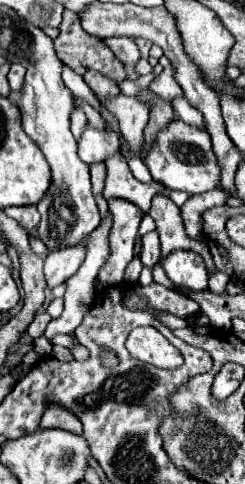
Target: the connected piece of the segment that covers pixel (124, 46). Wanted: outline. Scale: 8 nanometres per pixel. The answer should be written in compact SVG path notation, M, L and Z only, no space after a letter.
M110 37L110 39L104 39L104 43L114 51L114 55L120 61L124 61L124 67L128 69L128 79L130 81L138 79L140 75L136 73L134 67L136 67L136 63L140 59L140 51L138 51L134 39L130 39L130 37Z

